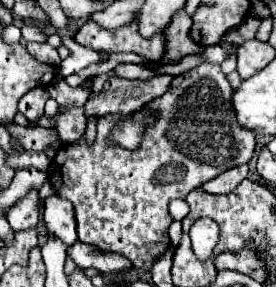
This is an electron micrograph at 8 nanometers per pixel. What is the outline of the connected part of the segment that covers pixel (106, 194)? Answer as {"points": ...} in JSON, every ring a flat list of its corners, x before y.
{"points":[[202,62,196,68,176,76,170,90,146,106,146,110,156,110,158,118,154,118,154,126,146,130,142,150,118,150,116,146,106,146,106,134,110,134,110,126,118,120,118,116,110,114,98,118,98,136,92,146,88,146,84,138,76,144,62,146,56,158,50,162,48,180,58,196,74,204,78,240,106,252,122,254,136,268,150,270,154,260,170,246,168,226,172,224,172,216,168,212,168,202,172,198,186,198,186,194,190,194,202,182,208,182,234,166,248,164,256,150,254,134,250,134,250,130,242,130,238,122,234,122,230,94,232,86,220,72,220,66]]}

